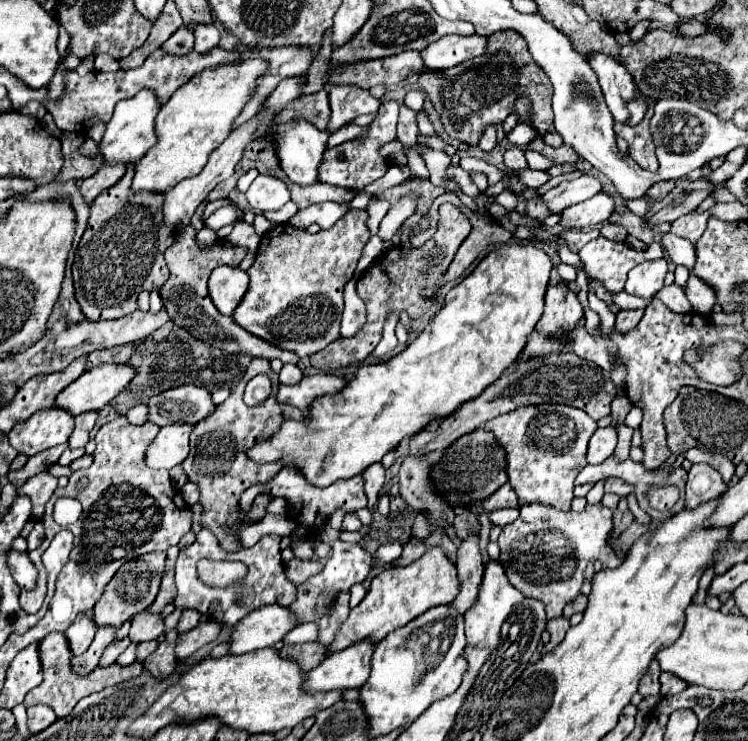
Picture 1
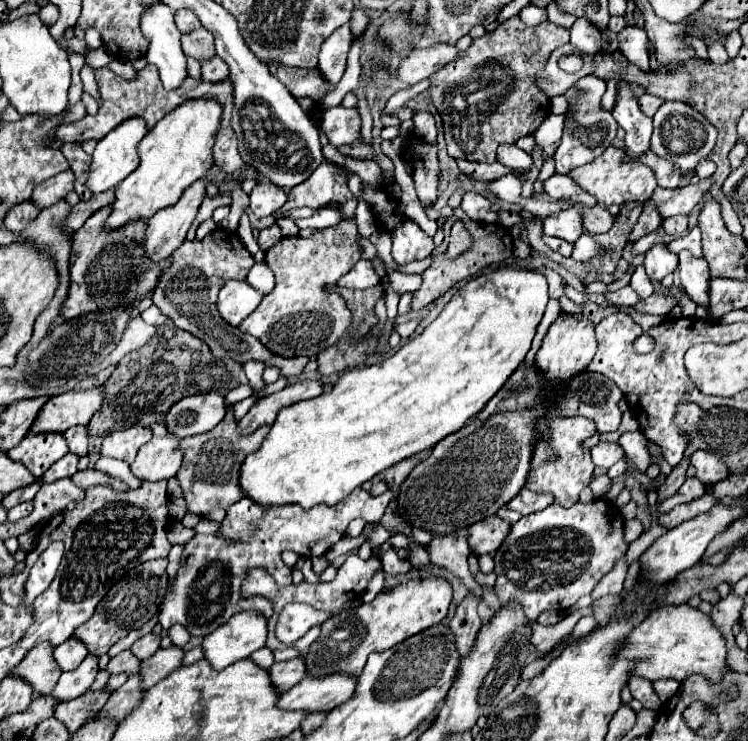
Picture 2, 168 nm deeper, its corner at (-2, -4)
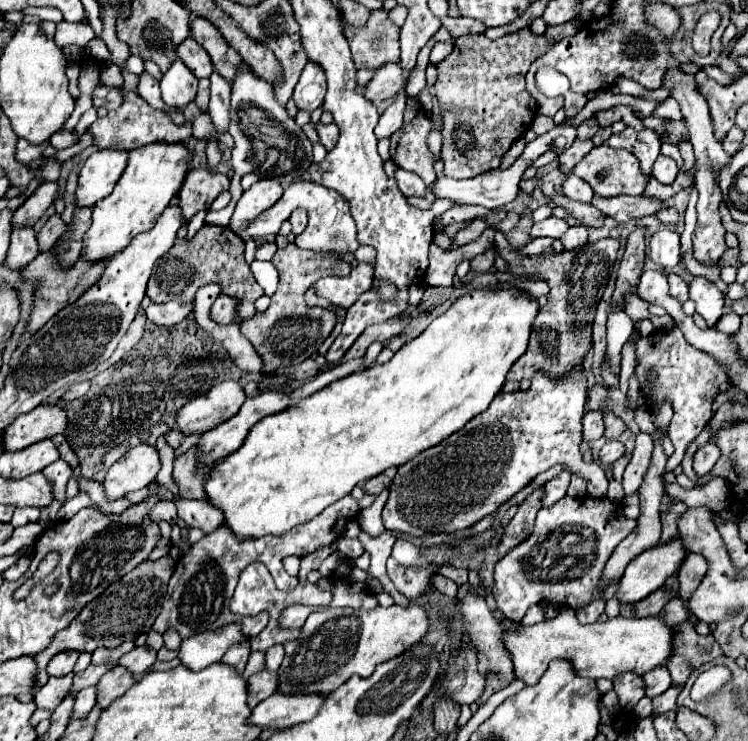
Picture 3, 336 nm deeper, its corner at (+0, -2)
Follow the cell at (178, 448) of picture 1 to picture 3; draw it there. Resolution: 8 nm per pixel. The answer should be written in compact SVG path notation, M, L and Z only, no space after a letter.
M139 444L131 448L121 460L117 460L109 468L103 480L107 500L119 500L133 490L149 486L155 480L159 468L159 454L153 446Z

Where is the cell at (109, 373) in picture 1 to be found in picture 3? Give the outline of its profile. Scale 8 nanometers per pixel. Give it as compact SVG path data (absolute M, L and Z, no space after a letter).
M41 404L37 410L29 412L29 416L19 416L9 428L3 432L3 450L17 452L45 438L53 438L55 434L67 428L67 414L59 406Z

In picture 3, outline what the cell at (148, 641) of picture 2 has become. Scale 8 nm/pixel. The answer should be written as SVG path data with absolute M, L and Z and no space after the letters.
M141 646L141 648L133 648L131 652L127 652L119 664L125 666L129 672L133 674L143 674L147 668L153 666L153 662L157 660L157 652L147 648L147 646Z

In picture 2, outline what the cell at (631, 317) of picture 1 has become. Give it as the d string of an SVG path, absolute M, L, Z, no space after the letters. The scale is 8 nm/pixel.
M655 292L653 296L637 302L633 308L635 308L637 312L641 312L641 314L659 314L659 316L665 316L665 314L669 314L669 310L671 310L675 304L677 304L675 298L669 298L669 296L665 296L665 294L657 294L657 292Z

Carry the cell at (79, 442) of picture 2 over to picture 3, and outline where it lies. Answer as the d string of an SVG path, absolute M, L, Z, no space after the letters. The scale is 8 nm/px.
M57 434L57 436L53 436L51 440L53 440L53 444L57 444L57 450L59 450L61 460L65 460L71 468L77 468L77 464L79 464L79 462L77 462L77 456L75 456L75 452L69 448L65 436L63 436L63 434Z

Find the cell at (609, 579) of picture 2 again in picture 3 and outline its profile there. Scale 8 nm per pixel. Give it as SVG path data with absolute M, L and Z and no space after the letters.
M597 600L597 602L589 604L585 610L577 612L577 618L579 618L581 624L593 624L593 622L597 622L597 618L603 614L603 610L605 610L605 602Z

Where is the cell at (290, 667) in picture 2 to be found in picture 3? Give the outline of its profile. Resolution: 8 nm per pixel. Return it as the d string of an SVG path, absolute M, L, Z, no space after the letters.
M263 670L263 672L253 674L247 680L247 704L251 708L255 708L261 700L271 696L275 692L275 688L277 688L277 674L275 672Z

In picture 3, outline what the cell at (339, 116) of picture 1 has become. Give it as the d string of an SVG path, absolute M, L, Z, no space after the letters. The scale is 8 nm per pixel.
M331 122L327 126L323 124L317 124L317 134L321 138L321 144L327 148L327 152L337 144L337 138L339 138L339 128Z

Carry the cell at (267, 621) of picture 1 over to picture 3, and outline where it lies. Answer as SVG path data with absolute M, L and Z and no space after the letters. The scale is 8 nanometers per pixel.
M227 624L225 628L213 632L201 632L181 642L179 660L189 670L203 670L213 662L219 662L221 656L227 652L229 644L237 640L245 640L237 624Z

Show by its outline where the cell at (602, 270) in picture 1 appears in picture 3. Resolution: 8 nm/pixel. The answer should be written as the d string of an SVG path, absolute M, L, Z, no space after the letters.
M583 224L569 226L565 236L561 236L561 244L563 244L565 250L573 250L573 248L585 246L587 244L587 228Z

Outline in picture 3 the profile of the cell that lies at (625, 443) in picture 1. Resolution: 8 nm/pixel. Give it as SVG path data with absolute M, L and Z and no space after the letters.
M713 478L709 484L693 490L685 490L679 484L667 484L667 492L685 502L689 508L707 506L711 512L719 512L723 510L723 506L727 508L729 498L729 486L721 478Z

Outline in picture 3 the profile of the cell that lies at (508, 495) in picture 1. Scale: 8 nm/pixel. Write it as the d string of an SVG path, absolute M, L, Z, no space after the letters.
M563 468L561 474L557 474L553 480L549 480L545 484L545 502L547 504L555 504L565 496L565 490L569 486L569 478L571 478L571 472L567 468Z

